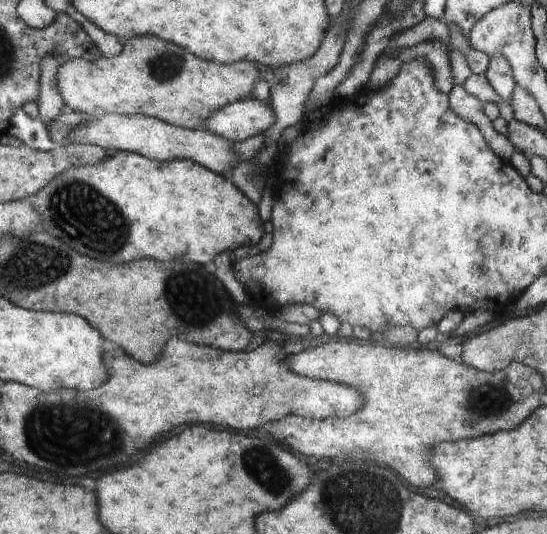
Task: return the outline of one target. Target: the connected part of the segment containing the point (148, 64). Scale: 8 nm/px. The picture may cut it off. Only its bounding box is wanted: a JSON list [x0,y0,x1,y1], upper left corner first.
[56,35,261,130]

